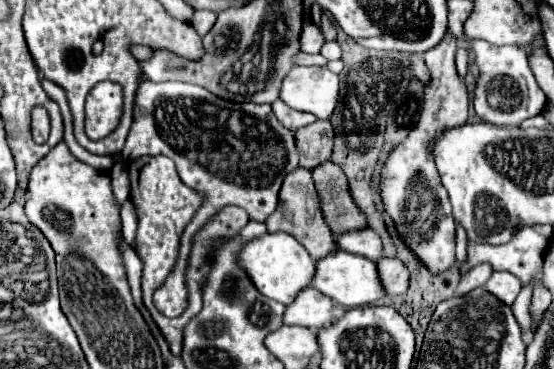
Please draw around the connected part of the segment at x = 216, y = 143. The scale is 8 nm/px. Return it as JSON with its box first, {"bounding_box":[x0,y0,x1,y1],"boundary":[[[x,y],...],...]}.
{"bounding_box":[122,76,298,318],"boundary":[[[146,76],[142,78],[142,86],[138,90],[138,102],[134,110],[134,124],[130,128],[130,134],[126,138],[126,146],[122,150],[122,158],[140,158],[140,156],[154,156],[164,154],[176,162],[178,174],[182,182],[194,190],[202,190],[206,194],[206,206],[198,210],[194,216],[194,222],[186,226],[182,234],[182,246],[180,246],[180,258],[176,262],[174,274],[170,274],[168,282],[162,286],[162,290],[156,290],[154,294],[154,306],[168,318],[180,316],[188,308],[188,288],[186,288],[186,268],[190,262],[190,250],[192,250],[192,238],[224,208],[224,206],[240,206],[248,212],[250,220],[266,222],[266,218],[276,210],[278,206],[278,192],[282,186],[282,180],[286,174],[298,168],[298,150],[294,132],[288,130],[278,122],[274,116],[270,104],[234,104],[224,98],[218,98],[216,94],[208,92],[202,86],[186,84],[186,82],[150,82]]]}

